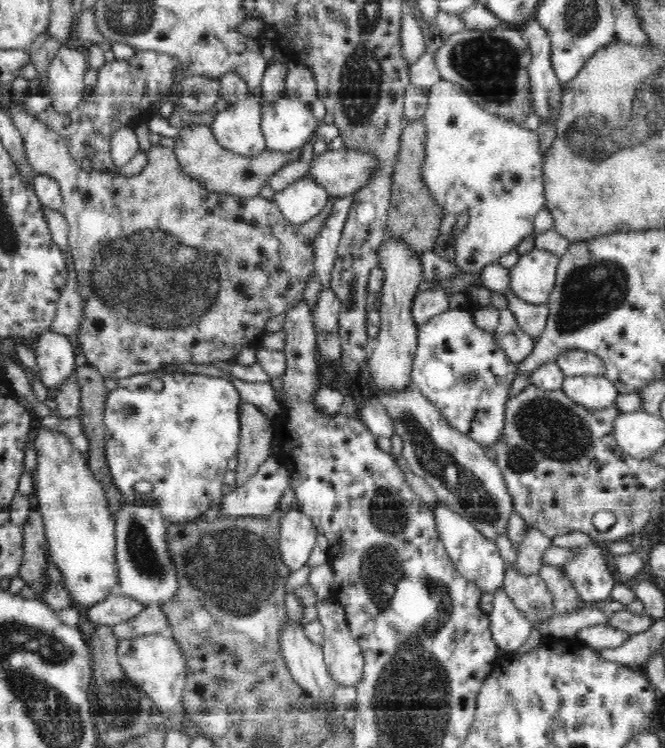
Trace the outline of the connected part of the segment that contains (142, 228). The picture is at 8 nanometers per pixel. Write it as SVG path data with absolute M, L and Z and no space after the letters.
M8 100L5 103L14 126L23 138L26 158L30 161L32 169L42 175L51 176L60 185L63 198L62 213L70 227L70 230L68 230L70 258L74 263L74 269L76 269L78 291L80 291L80 297L82 297L82 303L84 303L84 308L82 308L84 320L82 320L82 326L80 326L80 334L76 337L87 362L96 367L109 384L122 380L126 376L134 376L134 374L158 373L158 368L163 365L186 364L186 362L209 364L218 360L234 363L238 354L242 352L242 347L250 346L250 344L257 346L258 338L262 336L262 332L266 331L266 322L272 316L280 316L280 314L288 312L296 302L300 302L304 298L308 276L314 272L314 249L312 249L312 246L315 244L316 236L321 232L322 226L326 224L326 218L330 216L336 198L329 197L329 201L318 216L311 218L304 224L295 225L289 223L282 216L274 200L266 200L260 195L245 199L233 195L231 192L209 192L204 189L204 185L200 181L196 181L184 173L174 149L160 144L150 148L147 152L147 165L136 175L124 176L121 175L120 171L115 174L100 173L97 170L88 172L77 166L70 156L64 139L55 130L40 122L37 115L26 111L25 106L20 104L14 105L13 102Z

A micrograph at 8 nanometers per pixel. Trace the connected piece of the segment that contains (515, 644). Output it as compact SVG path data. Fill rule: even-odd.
M503 588L493 595L493 609L488 613L492 638L501 652L518 650L528 640L533 625Z

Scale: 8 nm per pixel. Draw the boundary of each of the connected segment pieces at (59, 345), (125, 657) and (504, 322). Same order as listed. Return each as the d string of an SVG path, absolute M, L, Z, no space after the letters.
M48 329L36 338L35 358L39 366L39 377L51 393L73 376L77 367L74 359L76 355L66 335Z
M158 634L120 639L117 644L119 665L127 679L149 696L161 714L178 714L186 686L186 659L174 639Z
M509 308L499 314L499 323L493 335L496 344L510 362L522 362L535 347L535 338L518 326L516 317Z

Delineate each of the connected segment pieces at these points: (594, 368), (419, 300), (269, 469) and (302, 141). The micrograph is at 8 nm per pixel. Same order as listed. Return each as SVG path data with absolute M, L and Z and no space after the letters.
M585 350L564 351L556 357L555 361L566 376L605 374L605 366L600 358Z
M440 285L434 289L418 291L412 300L412 310L410 310L416 324L419 326L426 324L428 320L446 312L450 308L448 294L450 294L450 290L446 290Z
M275 453L258 468L243 486L227 491L219 513L222 517L270 517L280 508L279 503L291 480L288 469L277 460Z
M284 96L275 104L261 98L262 118L260 128L266 139L267 148L274 152L288 154L302 150L319 128L318 119L312 113L312 106L296 97Z

